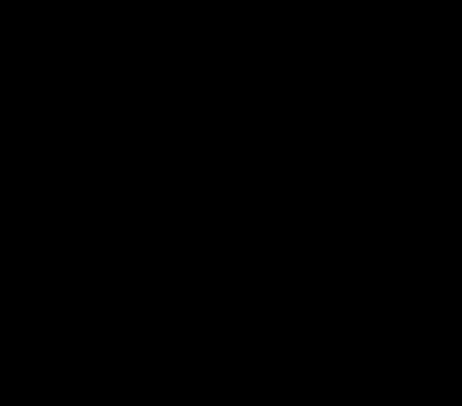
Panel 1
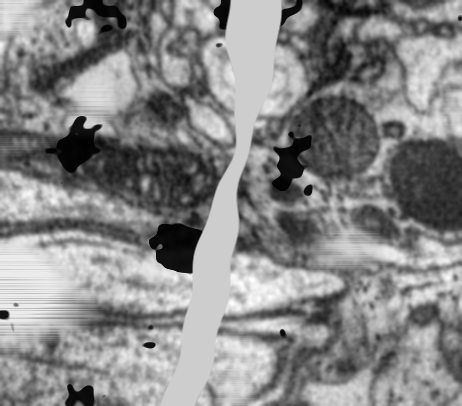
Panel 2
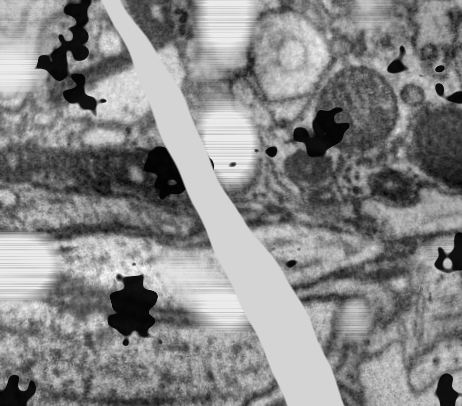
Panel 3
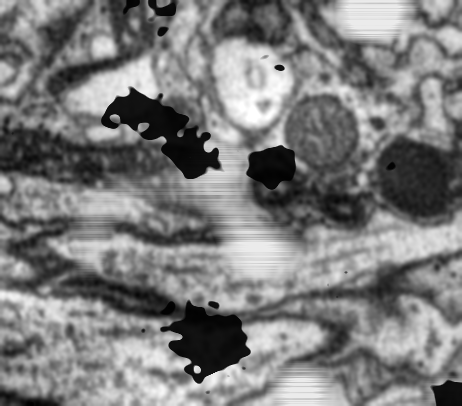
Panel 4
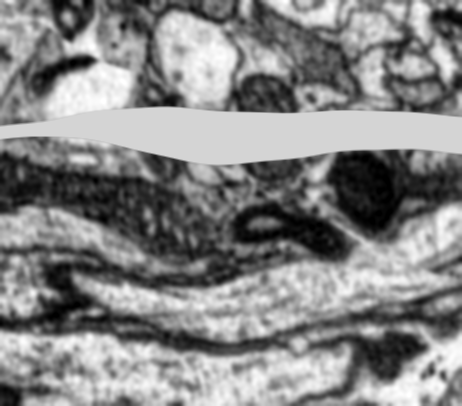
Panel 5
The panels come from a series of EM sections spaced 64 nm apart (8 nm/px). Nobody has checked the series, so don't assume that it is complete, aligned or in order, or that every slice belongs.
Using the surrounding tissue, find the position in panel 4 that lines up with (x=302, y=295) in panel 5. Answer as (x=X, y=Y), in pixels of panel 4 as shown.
(x=315, y=261)

